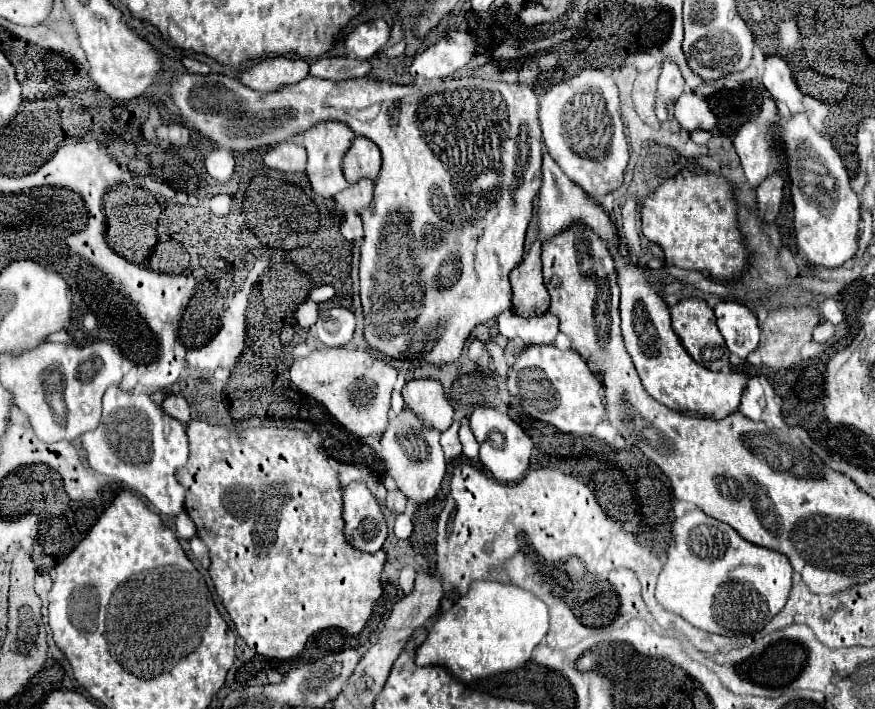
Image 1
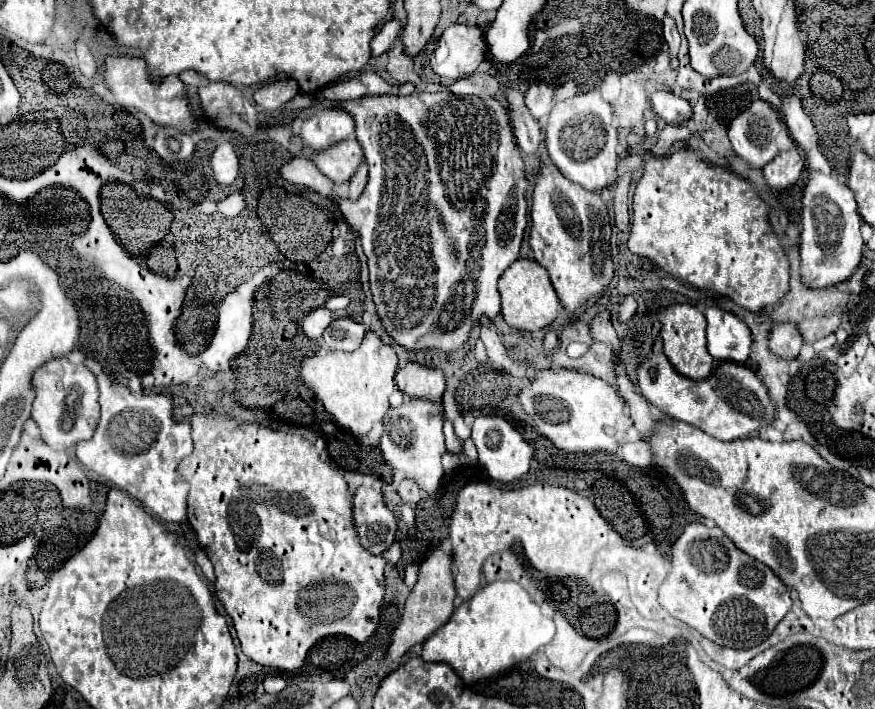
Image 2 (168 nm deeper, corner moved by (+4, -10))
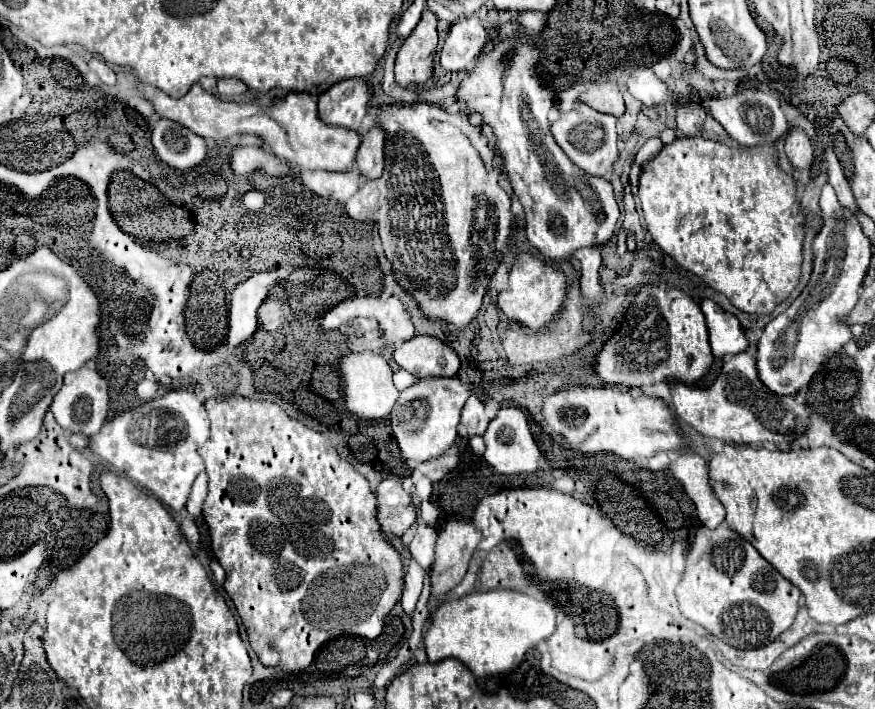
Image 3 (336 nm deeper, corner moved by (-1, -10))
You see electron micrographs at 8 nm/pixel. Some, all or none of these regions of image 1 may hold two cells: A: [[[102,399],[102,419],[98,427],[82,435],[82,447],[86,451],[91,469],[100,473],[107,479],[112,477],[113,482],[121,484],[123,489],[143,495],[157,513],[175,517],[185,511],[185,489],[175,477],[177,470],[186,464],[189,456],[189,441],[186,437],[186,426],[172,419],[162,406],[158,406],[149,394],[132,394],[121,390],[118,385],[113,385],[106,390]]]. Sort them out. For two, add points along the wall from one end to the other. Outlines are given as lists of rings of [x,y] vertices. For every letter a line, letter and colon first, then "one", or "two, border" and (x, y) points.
A: one

